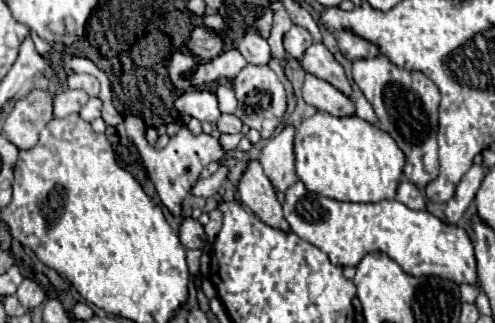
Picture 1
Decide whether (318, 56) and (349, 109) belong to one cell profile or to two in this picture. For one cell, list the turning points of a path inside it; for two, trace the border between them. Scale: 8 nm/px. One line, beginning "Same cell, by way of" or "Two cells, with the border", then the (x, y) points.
Two cells, with the border (306, 74), (311, 73), (313, 76), (329, 82), (329, 84), (335, 86), (343, 94), (351, 96)

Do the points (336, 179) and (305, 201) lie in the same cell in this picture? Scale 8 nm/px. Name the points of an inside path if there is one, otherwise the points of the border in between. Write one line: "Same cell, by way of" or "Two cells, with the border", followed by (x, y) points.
Two cells, with the border (298, 181), (301, 181), (305, 188), (309, 189), (309, 192), (316, 192), (321, 196), (333, 198), (333, 200), (368, 203)

